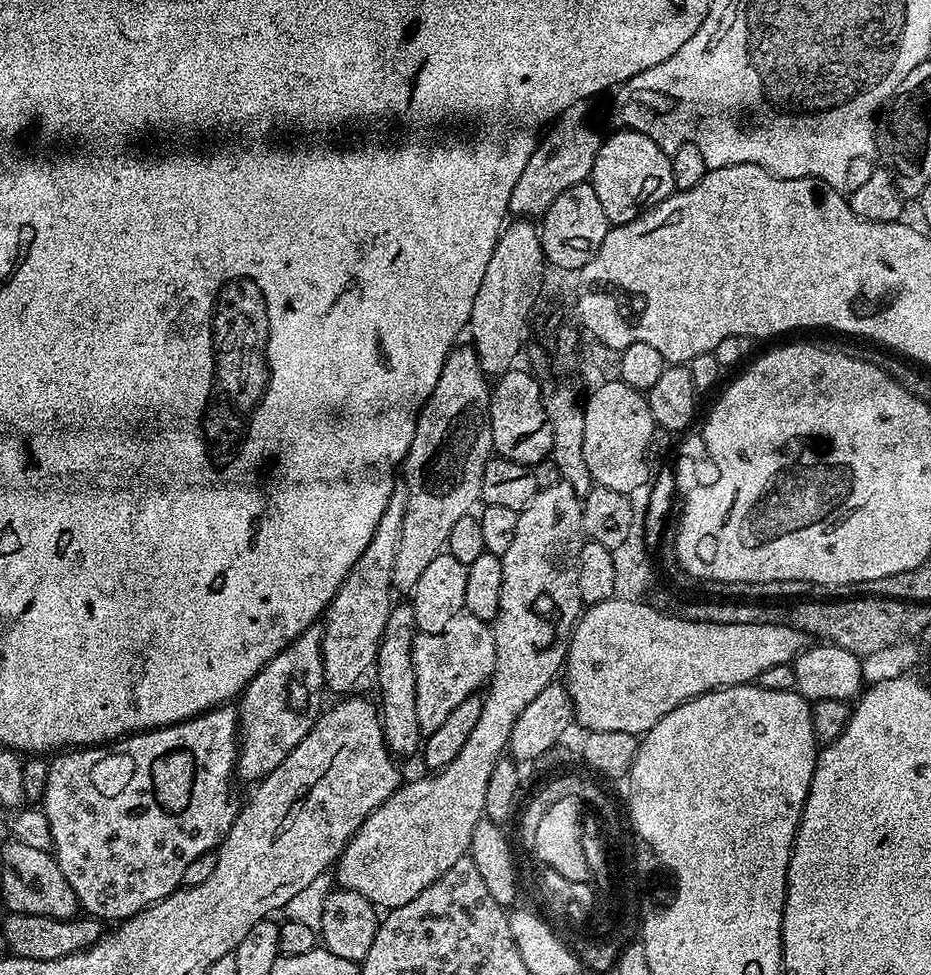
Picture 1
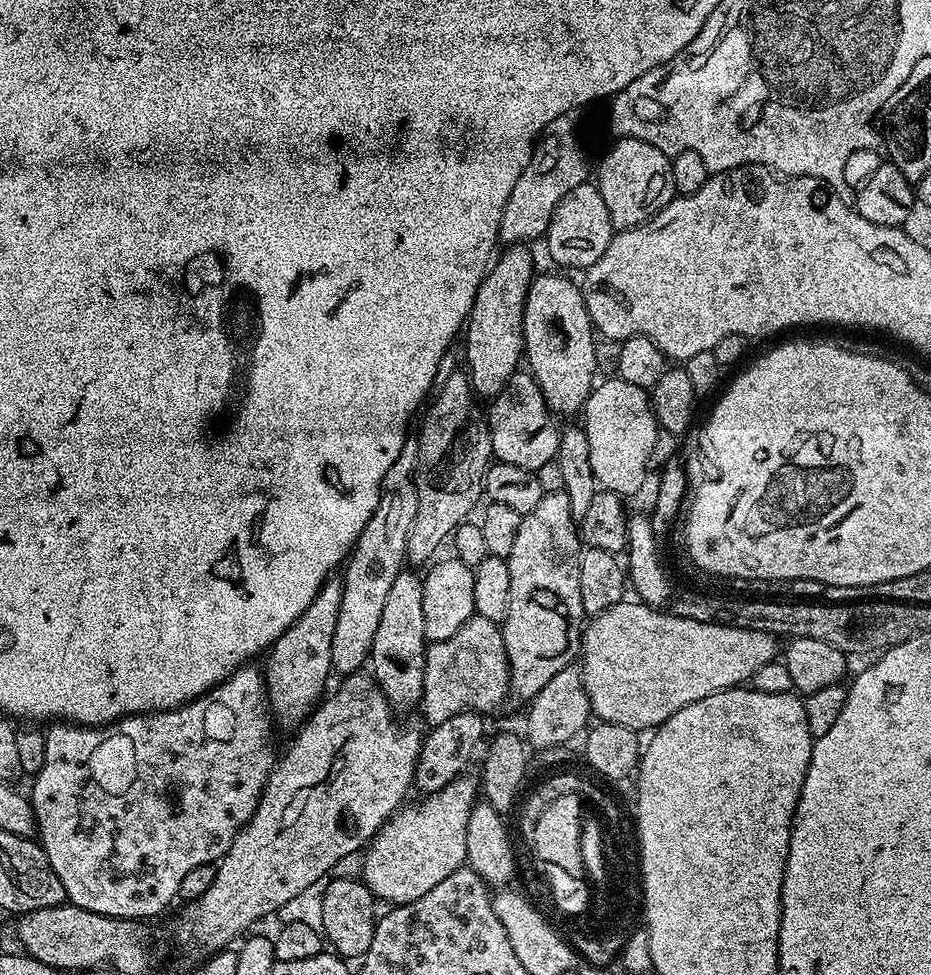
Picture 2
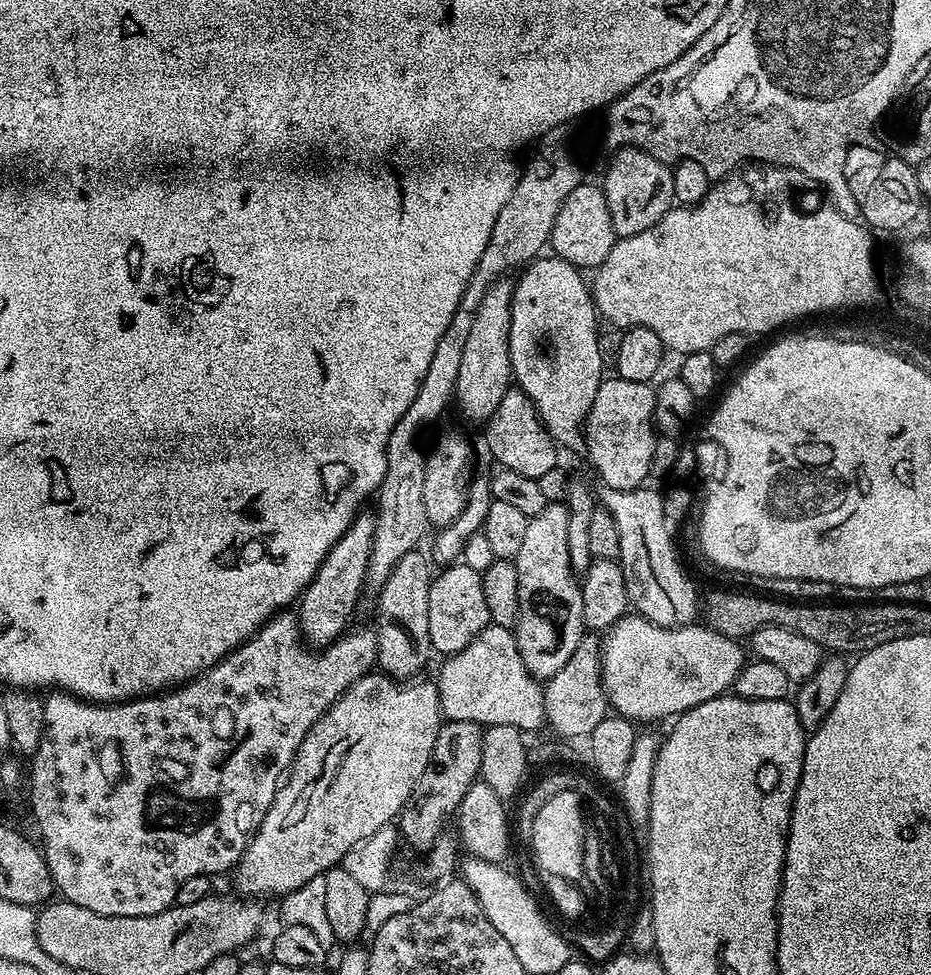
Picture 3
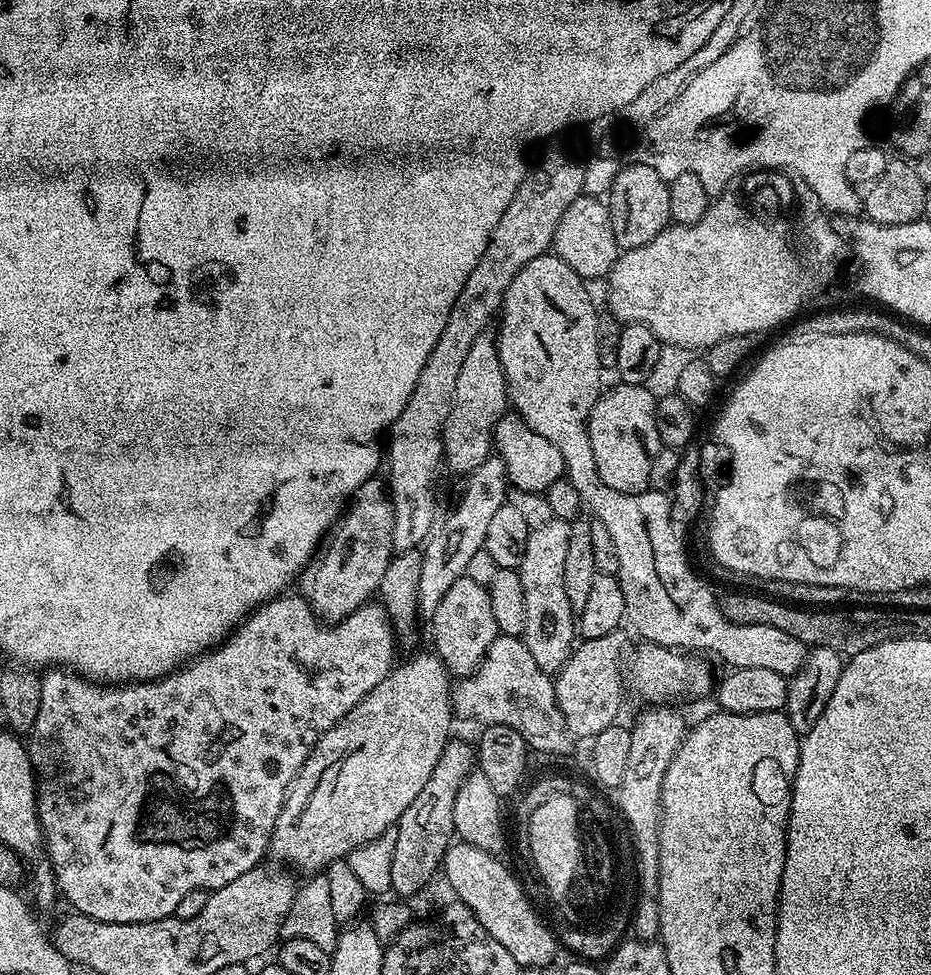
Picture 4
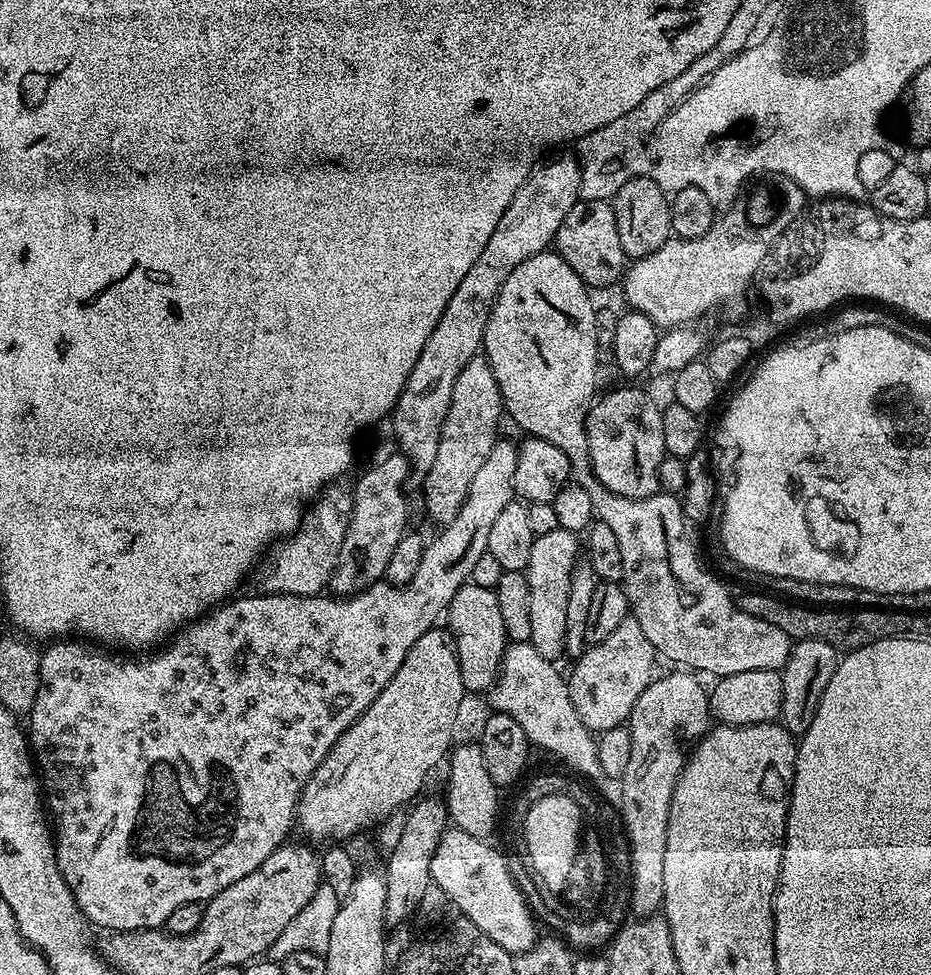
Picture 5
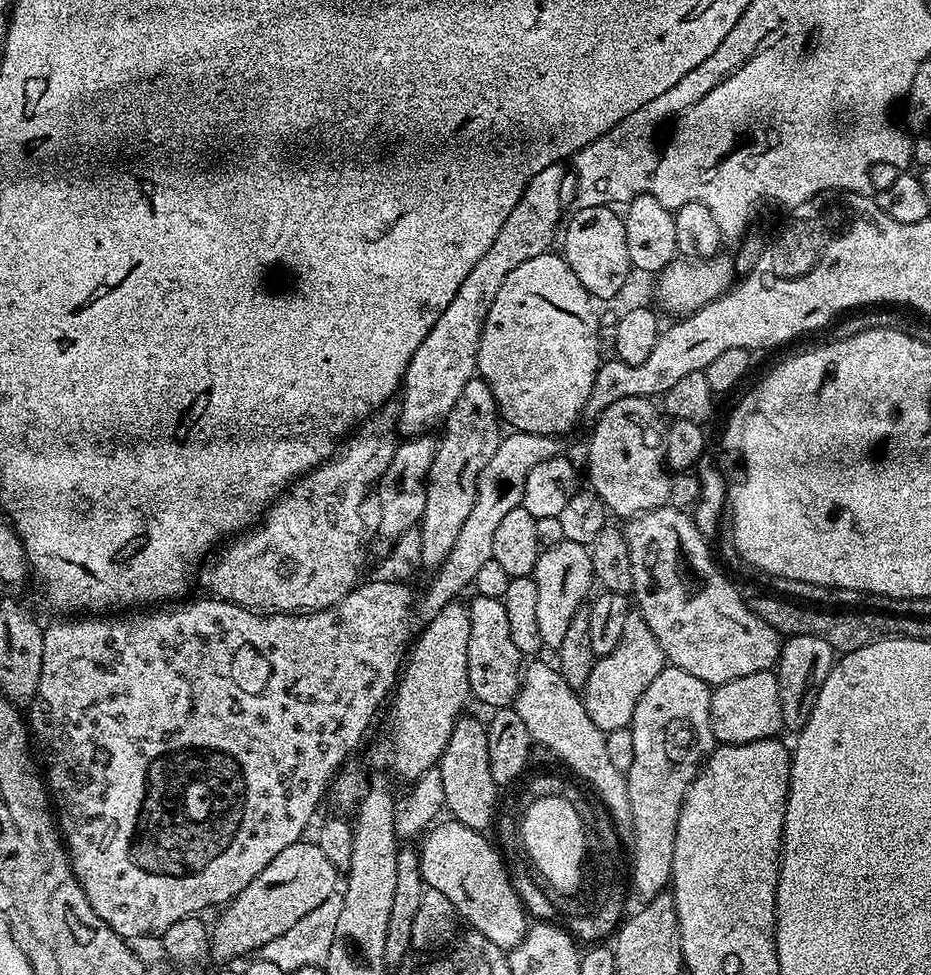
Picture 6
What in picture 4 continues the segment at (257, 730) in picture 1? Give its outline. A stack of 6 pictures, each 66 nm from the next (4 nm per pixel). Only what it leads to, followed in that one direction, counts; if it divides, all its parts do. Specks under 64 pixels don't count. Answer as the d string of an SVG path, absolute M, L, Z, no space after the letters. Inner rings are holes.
M370 479L356 491L354 499L347 505L314 574L308 601L317 616L329 623L339 623L375 597L394 555L393 534L394 510L385 481Z

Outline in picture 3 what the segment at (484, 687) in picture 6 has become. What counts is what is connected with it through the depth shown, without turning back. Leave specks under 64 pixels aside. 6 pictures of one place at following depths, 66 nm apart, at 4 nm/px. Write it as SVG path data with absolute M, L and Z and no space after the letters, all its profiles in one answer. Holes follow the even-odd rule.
M453 562L432 577L430 586L430 642L445 657L463 650L490 623L486 596L482 594L482 575L462 562Z

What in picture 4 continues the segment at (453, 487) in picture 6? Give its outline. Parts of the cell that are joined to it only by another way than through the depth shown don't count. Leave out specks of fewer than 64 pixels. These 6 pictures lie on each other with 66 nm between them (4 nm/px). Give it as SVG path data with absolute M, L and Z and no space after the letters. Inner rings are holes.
M485 330L481 336L474 338L474 346L470 346L470 354L466 354L466 362L462 362L450 414L444 423L444 454L456 471L461 474L473 472L493 451L496 427L509 406L508 383L500 361L500 346L497 337Z

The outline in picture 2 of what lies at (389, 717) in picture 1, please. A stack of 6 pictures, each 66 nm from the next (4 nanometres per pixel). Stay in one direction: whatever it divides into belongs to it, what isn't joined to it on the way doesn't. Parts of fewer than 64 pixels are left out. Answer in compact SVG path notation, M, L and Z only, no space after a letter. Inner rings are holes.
M402 570L394 578L394 586L390 586L390 598L386 598L386 606L382 606L382 618L378 622L378 630L372 639L372 650L370 653L370 676L380 685L382 694L388 699L388 705L391 706L393 713L401 714L400 712L408 712L412 707L419 705L424 699L424 667L426 666L426 654L428 653L428 644L424 639L424 631L426 630L426 618L422 614L422 586L424 585L423 579L419 575L415 576L414 573L408 572L412 570Z

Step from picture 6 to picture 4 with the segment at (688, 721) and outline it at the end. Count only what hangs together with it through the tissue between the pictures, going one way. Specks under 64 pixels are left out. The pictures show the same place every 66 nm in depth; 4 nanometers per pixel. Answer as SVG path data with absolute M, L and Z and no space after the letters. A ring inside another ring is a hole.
M648 706L644 713L637 718L636 724L631 725L630 754L626 763L627 772L624 773L624 785L615 793L615 798L621 802L621 808L627 812L629 823L626 825L627 835L630 843L637 854L637 866L643 876L642 894L639 895L640 903L634 908L634 915L631 917L630 928L638 940L656 940L660 935L660 913L657 911L656 902L656 867L658 863L659 824L660 824L660 803L662 802L662 780L666 778L666 770L670 770L670 762L674 754L682 746L686 735L686 723L684 716L676 709L676 706Z

